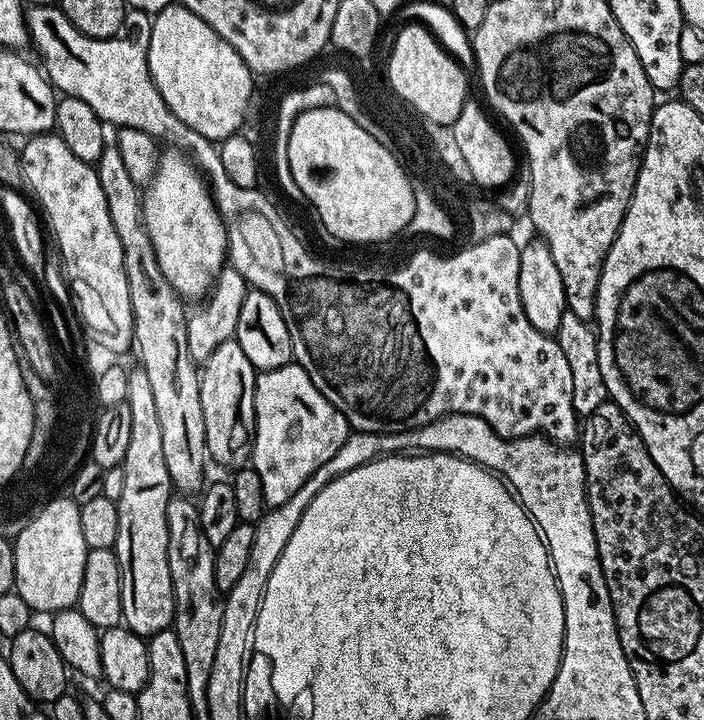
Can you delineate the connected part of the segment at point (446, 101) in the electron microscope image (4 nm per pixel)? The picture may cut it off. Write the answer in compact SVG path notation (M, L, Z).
M408 22L397 34L386 58L392 62L394 88L408 97L413 106L420 108L428 116L433 116L436 122L444 122L449 126L456 121L458 114L462 114L462 106L470 98L469 73L461 68L460 63L423 24Z

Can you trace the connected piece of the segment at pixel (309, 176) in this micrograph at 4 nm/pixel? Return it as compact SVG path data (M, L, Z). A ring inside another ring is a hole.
M340 107L306 110L290 124L288 172L296 183L296 188L308 199L310 207L316 211L320 224L332 232L336 240L356 240L387 236L400 230L410 215L410 193L407 174L396 161L394 154L358 126L354 119L344 114Z

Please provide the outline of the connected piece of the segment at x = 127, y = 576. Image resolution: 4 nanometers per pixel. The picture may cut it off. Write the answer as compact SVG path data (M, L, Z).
M133 367L128 373L126 403L130 410L130 442L122 465L122 498L116 501L118 538L114 551L122 574L123 627L147 638L173 627L174 586L168 561L166 506L174 489L162 451L162 425L158 423L154 390L142 367Z

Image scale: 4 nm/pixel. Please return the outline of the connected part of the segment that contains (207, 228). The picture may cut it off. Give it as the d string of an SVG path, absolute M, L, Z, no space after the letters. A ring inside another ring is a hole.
M167 151L159 153L156 172L143 189L140 209L166 282L185 301L199 301L212 291L216 276L226 266L228 231L200 169L185 153Z

